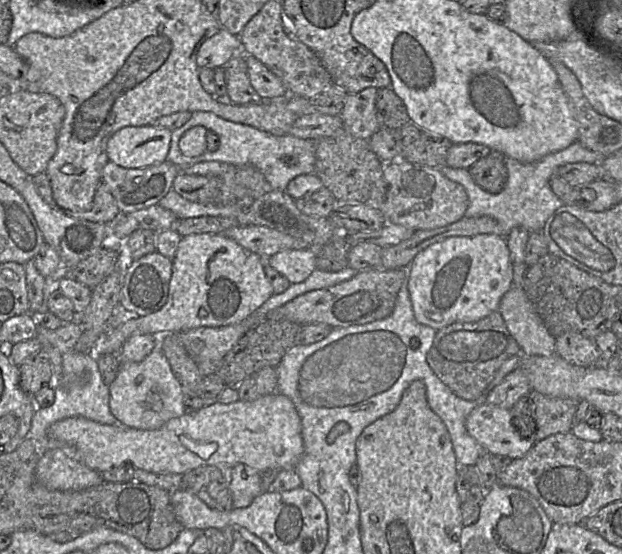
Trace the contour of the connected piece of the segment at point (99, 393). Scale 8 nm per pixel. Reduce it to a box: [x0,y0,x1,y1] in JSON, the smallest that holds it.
[29,350,119,458]

